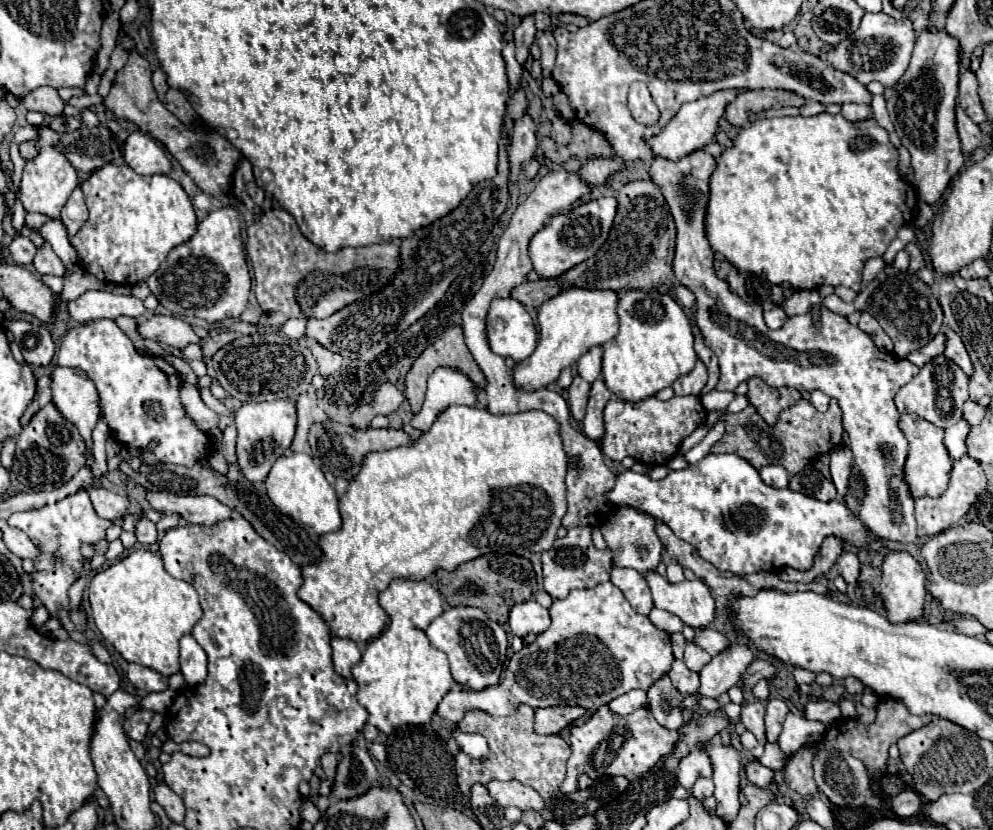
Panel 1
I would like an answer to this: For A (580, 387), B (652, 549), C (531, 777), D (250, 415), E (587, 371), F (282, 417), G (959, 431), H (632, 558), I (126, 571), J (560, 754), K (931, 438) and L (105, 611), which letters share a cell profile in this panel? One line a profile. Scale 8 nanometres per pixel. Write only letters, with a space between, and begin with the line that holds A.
A
B H
C J
D F
E
G
I L
K

